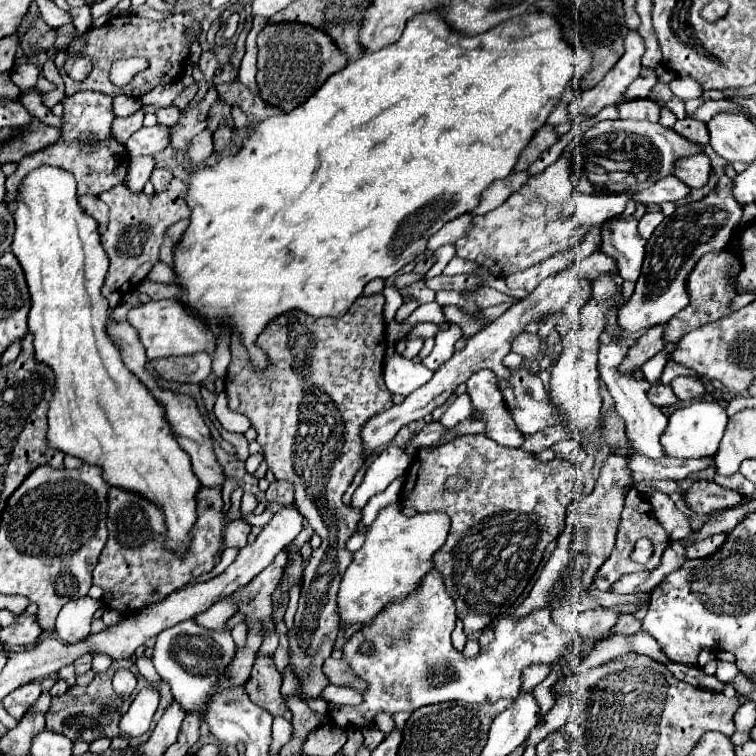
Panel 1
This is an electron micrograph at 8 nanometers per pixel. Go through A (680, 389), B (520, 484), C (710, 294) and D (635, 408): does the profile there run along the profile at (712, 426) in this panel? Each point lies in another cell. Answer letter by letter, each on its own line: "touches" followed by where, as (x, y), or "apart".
A: touches (692, 399)
B: apart
C: apart
D: touches (663, 433)

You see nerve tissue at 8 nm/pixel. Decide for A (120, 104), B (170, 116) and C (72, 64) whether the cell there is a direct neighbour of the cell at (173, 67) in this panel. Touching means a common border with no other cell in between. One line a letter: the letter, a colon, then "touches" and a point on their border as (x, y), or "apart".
A: touches (126, 94)
B: apart
C: touches (86, 76)

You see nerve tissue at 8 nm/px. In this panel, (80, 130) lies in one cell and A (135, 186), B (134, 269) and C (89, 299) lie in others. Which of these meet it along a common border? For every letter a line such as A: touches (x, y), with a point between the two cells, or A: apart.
A: touches (127, 170)
B: touches (110, 187)
C: touches (47, 165)

